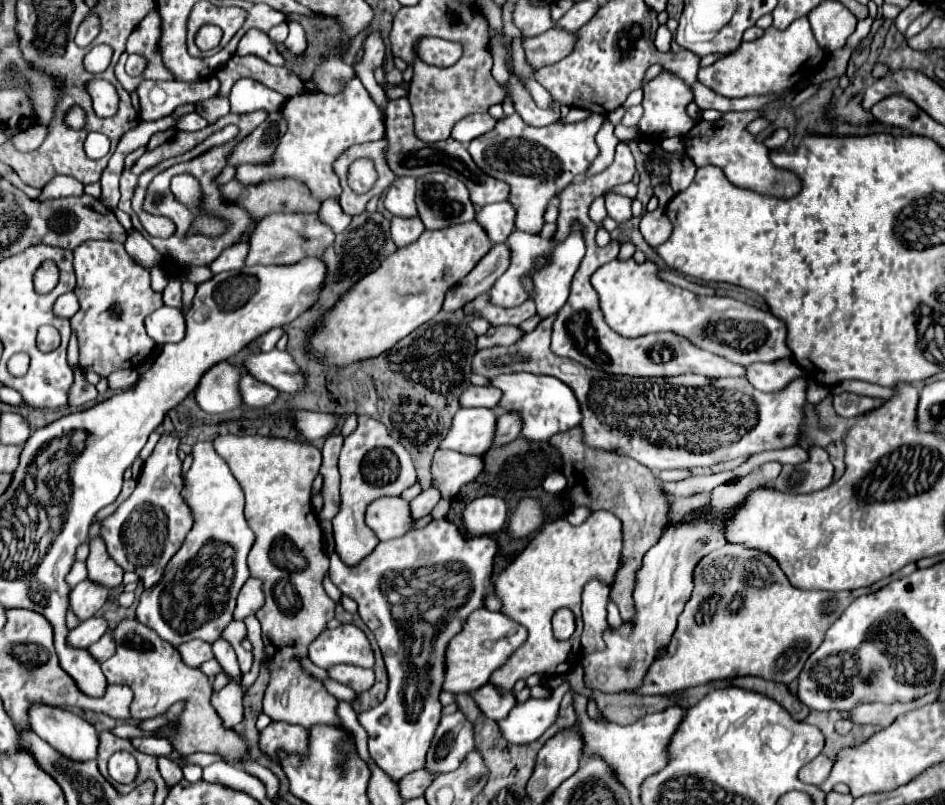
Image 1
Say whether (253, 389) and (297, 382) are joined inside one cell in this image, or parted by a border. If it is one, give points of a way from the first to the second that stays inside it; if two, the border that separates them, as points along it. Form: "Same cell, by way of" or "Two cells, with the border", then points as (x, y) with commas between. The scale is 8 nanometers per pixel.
Two cells, with the border (246, 372), (253, 376), (255, 380), (268, 384), (280, 393)

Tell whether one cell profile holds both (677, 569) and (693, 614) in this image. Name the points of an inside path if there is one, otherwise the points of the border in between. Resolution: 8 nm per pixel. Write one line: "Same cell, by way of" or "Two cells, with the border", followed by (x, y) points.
Two cells, with the border (674, 634), (678, 626), (679, 616), (683, 613), (684, 607), (687, 605), (694, 588), (693, 576), (695, 566), (703, 558)

